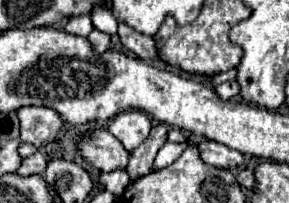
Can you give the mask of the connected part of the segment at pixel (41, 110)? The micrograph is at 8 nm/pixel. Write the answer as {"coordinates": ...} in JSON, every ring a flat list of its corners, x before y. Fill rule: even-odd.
{"coordinates":[[24,106,18,110,18,118,22,142,30,142,36,148,54,142,64,126,62,116,46,106]]}

